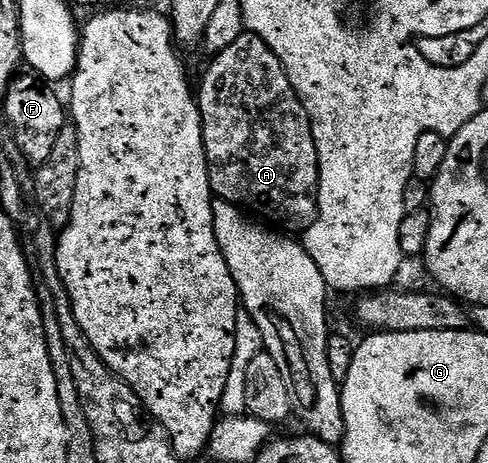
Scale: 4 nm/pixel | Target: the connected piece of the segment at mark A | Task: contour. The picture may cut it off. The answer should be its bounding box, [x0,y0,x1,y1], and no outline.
[198,33,320,232]

